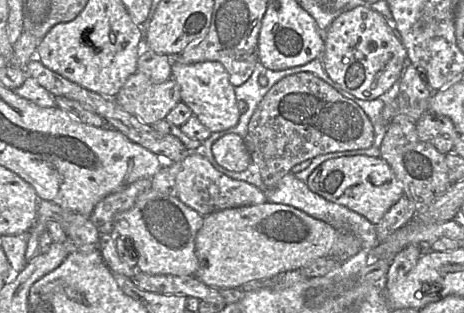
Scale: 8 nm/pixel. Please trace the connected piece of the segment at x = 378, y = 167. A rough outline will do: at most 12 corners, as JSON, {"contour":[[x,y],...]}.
{"contour":[[382,157],[325,161],[306,182],[377,225],[404,194]]}

